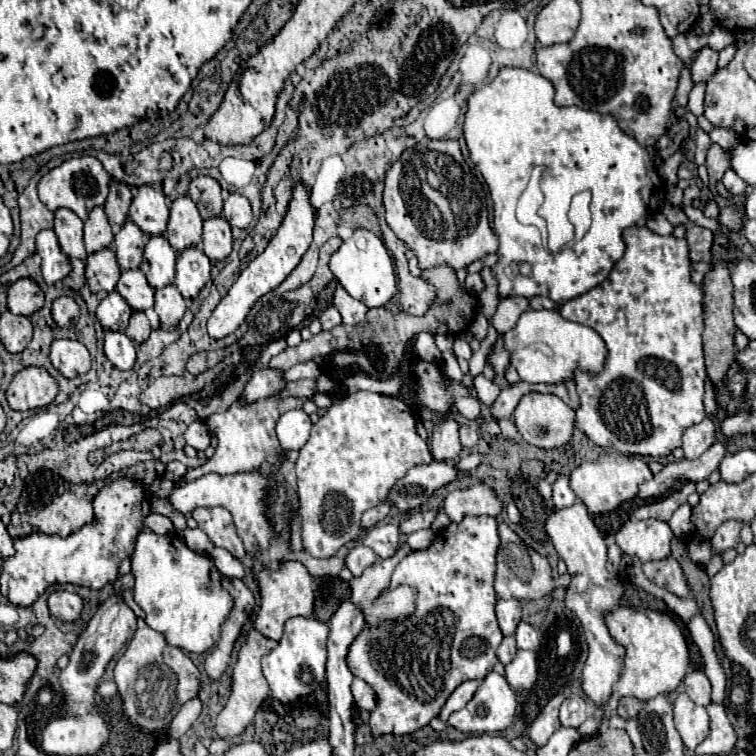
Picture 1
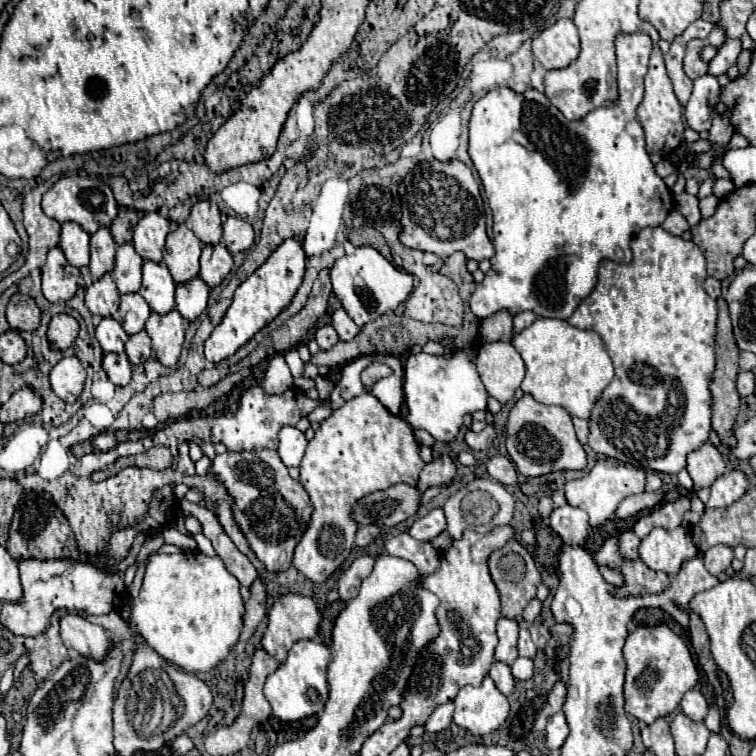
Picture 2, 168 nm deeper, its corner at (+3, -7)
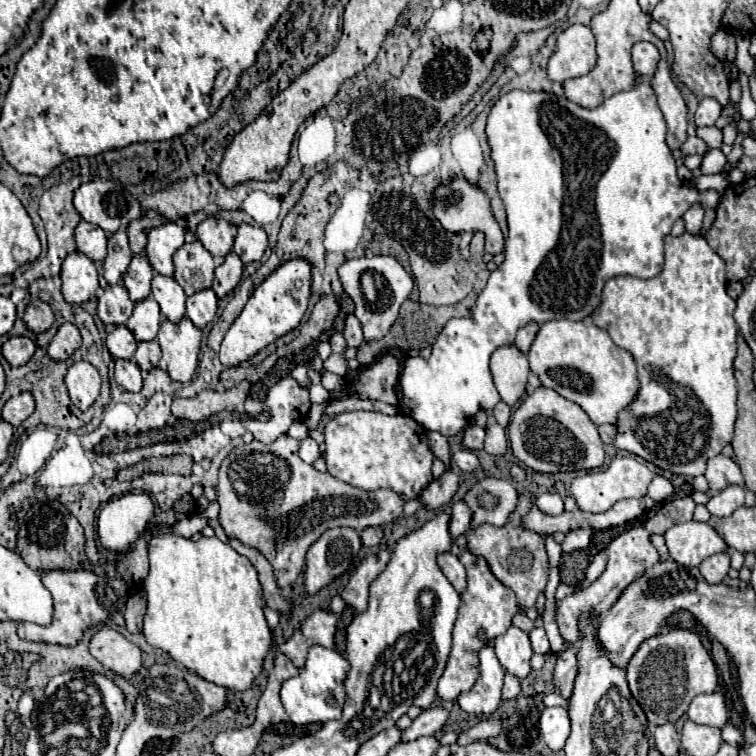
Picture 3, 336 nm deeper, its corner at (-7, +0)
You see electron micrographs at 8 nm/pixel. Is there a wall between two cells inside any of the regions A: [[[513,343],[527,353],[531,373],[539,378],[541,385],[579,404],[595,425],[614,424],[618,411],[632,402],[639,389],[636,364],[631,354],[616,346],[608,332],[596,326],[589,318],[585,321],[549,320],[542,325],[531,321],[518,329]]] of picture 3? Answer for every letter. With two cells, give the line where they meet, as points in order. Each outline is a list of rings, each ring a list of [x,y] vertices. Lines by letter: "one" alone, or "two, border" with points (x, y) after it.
A: two, border (541, 325), (536, 330), (528, 352)

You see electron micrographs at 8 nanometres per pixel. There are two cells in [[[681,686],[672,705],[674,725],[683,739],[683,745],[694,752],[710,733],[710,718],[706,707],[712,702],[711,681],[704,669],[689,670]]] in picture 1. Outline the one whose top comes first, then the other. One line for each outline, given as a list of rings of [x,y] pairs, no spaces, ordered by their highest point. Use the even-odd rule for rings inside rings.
[[[689,670],[684,677],[682,690],[689,695],[689,698],[698,704],[698,706],[707,707],[712,702],[711,681],[702,670]]]
[[[681,689],[672,708],[675,729],[681,735],[686,749],[694,752],[697,745],[702,744],[710,733],[710,718],[706,707],[695,704]]]

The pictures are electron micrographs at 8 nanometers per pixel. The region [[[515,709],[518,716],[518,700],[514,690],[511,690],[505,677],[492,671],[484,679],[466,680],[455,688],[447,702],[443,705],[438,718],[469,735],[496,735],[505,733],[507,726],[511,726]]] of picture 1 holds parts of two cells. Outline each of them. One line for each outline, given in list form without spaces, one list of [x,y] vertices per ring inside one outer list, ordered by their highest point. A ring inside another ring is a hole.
[[[492,671],[483,679],[481,686],[478,687],[477,692],[475,692],[475,695],[473,695],[473,698],[469,700],[467,705],[461,710],[451,713],[446,723],[448,726],[453,726],[456,730],[469,735],[501,734],[505,733],[501,730],[511,726],[513,716],[515,716],[515,709],[517,710],[516,716],[518,716],[519,706],[514,690],[511,690],[505,677]]]
[[[483,679],[466,680],[466,682],[457,686],[454,692],[451,693],[451,696],[449,696],[449,699],[447,699],[447,702],[443,705],[438,718],[446,722],[451,713],[461,710],[461,708],[466,706],[469,700],[473,698],[473,695],[475,695],[475,692],[477,692],[482,682]]]

